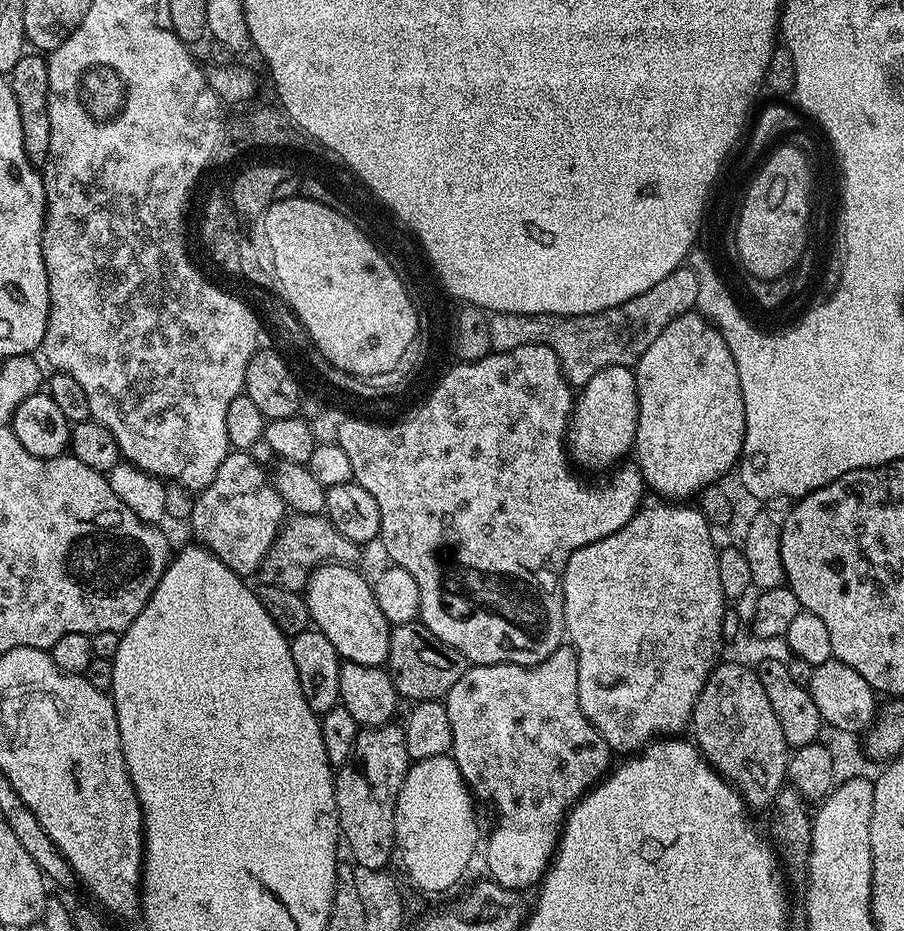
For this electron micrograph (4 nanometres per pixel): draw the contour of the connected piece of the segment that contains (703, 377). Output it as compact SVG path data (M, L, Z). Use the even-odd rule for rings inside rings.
M696 310L674 318L674 322L670 322L670 326L654 338L646 354L642 354L640 361L634 365L634 371L640 403L634 460L651 491L653 488L665 501L684 502L687 496L695 497L705 488L715 485L719 476L737 467L746 430L743 394L734 355L726 346L726 338L722 338L711 322Z

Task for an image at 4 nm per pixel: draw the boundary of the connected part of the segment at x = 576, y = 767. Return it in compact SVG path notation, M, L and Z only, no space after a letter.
M562 646L558 650L554 650L554 654L550 654L550 658L546 658L542 662L538 662L537 664L532 664L528 668L526 666L522 666L521 664L474 664L471 665L464 673L462 674L462 678L458 678L458 682L454 682L454 686L450 686L450 690L448 691L448 695L446 699L443 701L444 709L446 710L446 714L450 714L450 734L452 735L452 750L451 757L456 761L458 766L458 770L461 771L461 776L468 784L469 789L475 797L477 801L488 799L490 803L492 803L492 808L496 811L496 821L492 824L492 833L487 833L486 843L482 848L482 856L484 852L484 864L488 867L487 875L491 877L491 879L496 880L501 884L503 888L508 888L511 892L520 892L521 890L525 890L524 888L532 888L535 889L537 885L539 885L540 881L544 878L544 873L548 871L548 865L551 864L553 856L556 855L556 845L558 843L558 833L564 823L564 817L568 814L568 809L572 807L573 804L579 801L580 797L584 795L585 792L588 791L589 788L596 787L597 784L600 783L601 780L604 779L605 776L608 775L610 771L610 765L614 760L614 753L611 748L609 748L607 742L603 740L598 734L598 730L589 722L586 718L586 714L582 714L582 706L578 702L578 658L576 657L576 650L571 646Z

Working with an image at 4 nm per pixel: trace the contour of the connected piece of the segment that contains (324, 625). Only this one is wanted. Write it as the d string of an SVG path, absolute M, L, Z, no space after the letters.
M344 562L321 564L319 568L312 571L312 576L308 579L306 599L311 623L319 632L326 634L330 642L334 642L341 661L349 660L358 662L362 666L374 666L375 668L381 667L387 661L393 625L389 624L386 614L382 614L376 601L373 585L362 573L355 572L352 566Z

